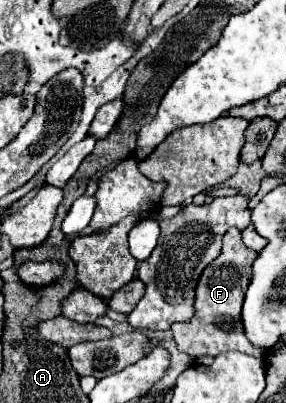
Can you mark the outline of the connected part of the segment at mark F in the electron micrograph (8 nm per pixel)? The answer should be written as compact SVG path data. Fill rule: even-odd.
M228 229L224 235L224 245L222 253L208 269L204 269L198 287L196 287L196 315L186 321L186 323L176 323L172 325L174 341L178 343L178 349L198 357L198 355L220 355L224 351L240 351L246 355L262 357L262 349L254 347L246 335L244 335L244 325L242 325L242 301L246 287L252 279L252 263L258 257L256 251L248 249L242 243L240 231L238 229Z

